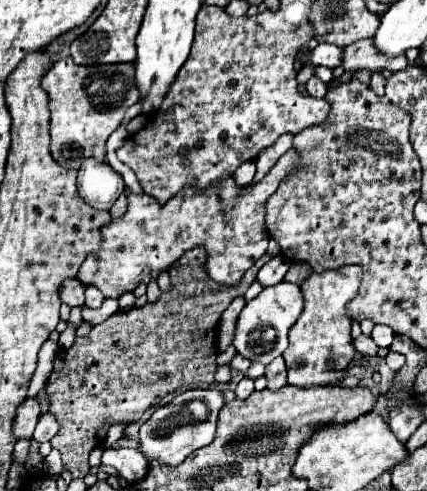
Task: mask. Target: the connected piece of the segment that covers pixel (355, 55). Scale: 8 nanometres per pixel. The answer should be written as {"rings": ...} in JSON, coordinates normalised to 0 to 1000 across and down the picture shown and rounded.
{"rings":[[[871,81],[829,86],[801,102],[801,138],[810,147],[834,147],[843,138],[862,138],[871,147],[909,138],[918,147],[932,147],[946,143],[951,134],[956,122],[946,110],[937,118],[890,118],[881,102],[871,102]]]}

